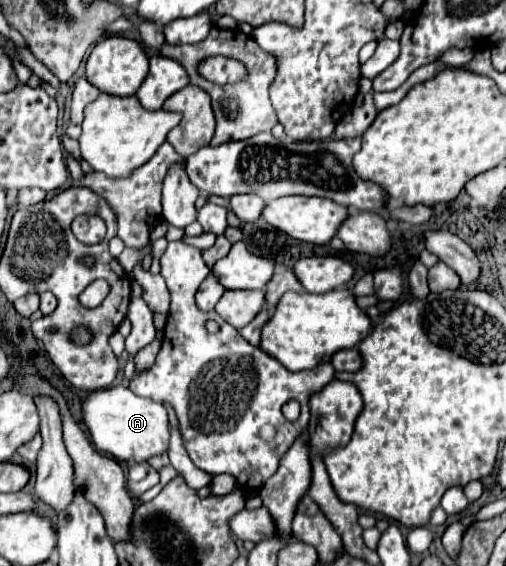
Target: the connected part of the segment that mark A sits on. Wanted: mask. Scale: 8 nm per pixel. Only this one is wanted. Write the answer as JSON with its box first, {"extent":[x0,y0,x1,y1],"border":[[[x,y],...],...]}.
{"extent":[81,386,169,462],"border":[[[111,386],[91,392],[81,406],[83,422],[91,432],[97,450],[111,454],[117,460],[145,462],[147,458],[161,454],[169,446],[169,422],[163,404],[139,398],[125,386]]]}

